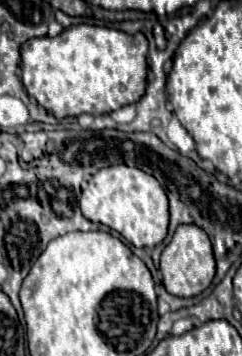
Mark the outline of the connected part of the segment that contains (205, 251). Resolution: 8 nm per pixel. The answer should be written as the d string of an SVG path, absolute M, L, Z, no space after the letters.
M181 224L175 230L171 242L161 252L159 268L163 274L163 286L169 294L181 296L181 298L191 298L191 296L201 294L205 288L209 288L215 276L215 258L213 258L209 236L199 226Z

